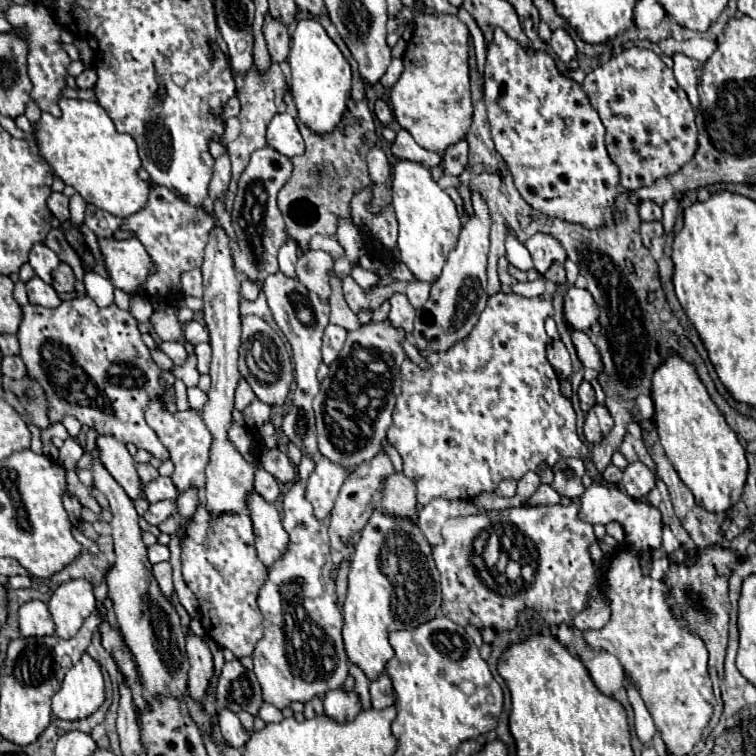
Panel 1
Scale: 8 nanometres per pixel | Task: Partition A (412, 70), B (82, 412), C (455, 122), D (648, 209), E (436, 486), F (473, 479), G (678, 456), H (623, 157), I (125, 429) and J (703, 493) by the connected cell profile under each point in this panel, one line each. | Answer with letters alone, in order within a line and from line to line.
A C
B I
D
E F
G J
H

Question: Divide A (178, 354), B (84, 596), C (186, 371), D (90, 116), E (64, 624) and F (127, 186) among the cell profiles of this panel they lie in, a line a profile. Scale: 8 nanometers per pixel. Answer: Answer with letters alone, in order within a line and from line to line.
A
B E
C
D F

